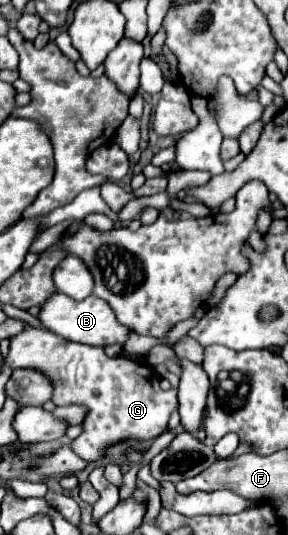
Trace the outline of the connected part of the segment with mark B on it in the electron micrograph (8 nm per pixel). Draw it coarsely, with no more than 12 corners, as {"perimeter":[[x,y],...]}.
{"perimeter":[[54,293],[38,321],[66,341],[122,345],[130,333],[110,305]]}

